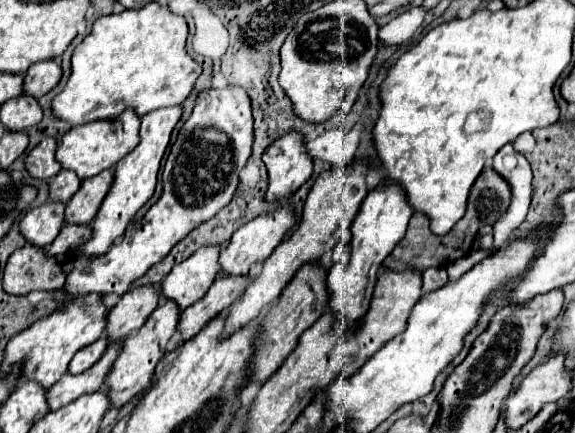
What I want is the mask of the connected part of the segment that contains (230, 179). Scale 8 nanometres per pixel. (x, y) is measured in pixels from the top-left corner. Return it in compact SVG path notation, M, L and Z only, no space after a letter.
M234 86L204 90L166 158L162 172L162 196L148 208L142 222L128 228L120 244L114 244L104 256L94 258L86 272L74 268L64 288L72 296L88 292L98 292L102 296L116 292L122 296L130 282L140 278L152 264L158 264L192 228L224 208L236 194L240 172L252 154L252 122L246 90Z

